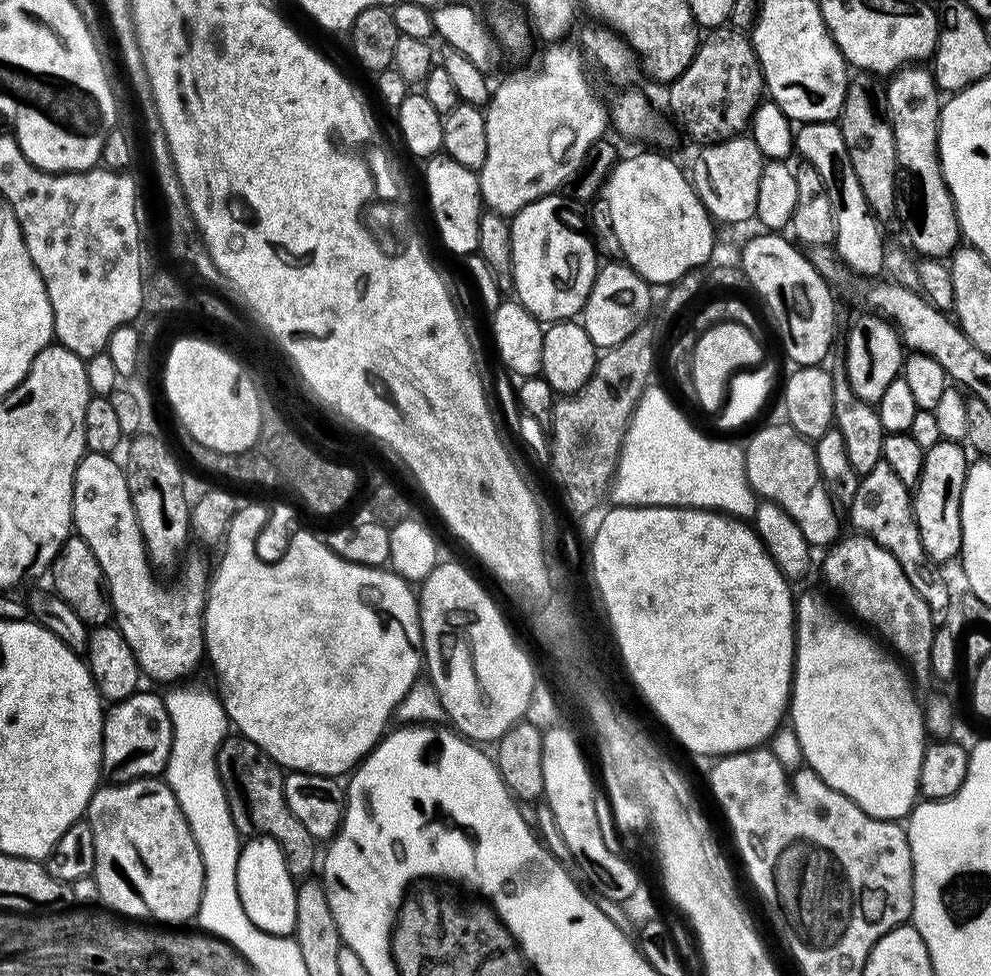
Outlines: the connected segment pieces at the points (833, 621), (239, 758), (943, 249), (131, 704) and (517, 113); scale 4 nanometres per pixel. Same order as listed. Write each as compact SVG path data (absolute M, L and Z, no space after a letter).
M812 592L796 600L796 667L792 669L790 724L792 720L800 752L808 763L805 765L821 780L853 800L866 814L900 822L912 811L920 792L920 767L926 749L924 709L912 693L913 681L901 661L884 653L863 627L849 620L843 620Z
M239 734L224 741L216 762L238 832L248 838L268 836L276 840L295 875L300 878L311 877L312 867L318 864L318 840L310 834L310 830L306 830L306 826L302 826L302 822L298 822L298 818L294 818L284 797L285 773L280 765L254 742Z
M905 66L887 81L884 97L888 107L888 121L894 130L896 163L916 176L920 183L920 217L912 232L912 244L924 258L948 258L961 243L960 223L950 190L940 173L940 157L936 154L942 93L932 77L931 67Z
M141 690L128 699L113 703L104 716L102 771L109 783L124 784L126 781L152 778L161 775L165 769L173 744L173 726L164 698Z
M552 42L540 56L540 72L516 72L513 76L508 76L499 85L495 85L491 100L484 108L486 118L486 162L478 169L480 177L480 198L485 209L491 210L500 216L513 217L520 212L530 202L541 200L544 196L551 196L561 191L560 187L571 181L584 167L584 162L588 158L589 150L596 145L599 140L605 139L606 133L610 128L610 108L596 97L596 92L592 89L592 84L588 81L588 76L580 72L580 52L569 42Z

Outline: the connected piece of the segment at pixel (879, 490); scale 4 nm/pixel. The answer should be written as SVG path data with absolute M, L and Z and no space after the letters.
M884 459L870 470L870 474L860 477L860 485L854 494L854 498L847 505L848 516L857 533L869 536L878 546L890 550L894 558L898 558L898 566L906 570L906 578L910 578L910 586L922 594L926 606L934 614L940 614L948 608L948 588L944 585L942 577L936 573L937 565L926 554L922 546L922 534L918 534L918 522L914 518L912 509L912 492L894 474L894 469Z

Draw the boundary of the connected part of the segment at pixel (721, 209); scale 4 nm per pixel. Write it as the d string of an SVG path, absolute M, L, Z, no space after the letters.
M751 135L730 136L717 144L701 147L699 151L696 161L692 164L692 170L690 169L690 181L712 220L720 224L755 221L758 178L762 178L766 157L760 153L760 147L752 141Z

